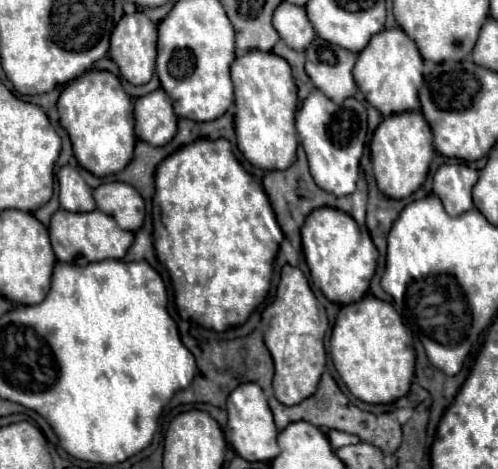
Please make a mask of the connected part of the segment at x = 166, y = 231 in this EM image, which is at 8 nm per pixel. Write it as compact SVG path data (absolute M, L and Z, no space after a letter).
M197 139L197 141L181 147L179 151L175 151L173 155L169 155L157 167L157 173L155 173L155 199L153 199L153 241L157 245L155 251L157 251L159 261L167 267L167 271L171 275L171 283L173 283L173 291L175 291L175 303L177 303L181 319L185 319L185 321L193 319L201 327L215 329L215 331L225 331L227 327L243 325L247 321L247 317L251 315L251 311L257 309L269 293L271 275L273 275L273 261L276 259L283 239L283 232L276 220L272 206L269 205L269 199L267 199L261 183L253 175L249 175L243 165L235 159L227 139L215 139L215 141L213 139Z

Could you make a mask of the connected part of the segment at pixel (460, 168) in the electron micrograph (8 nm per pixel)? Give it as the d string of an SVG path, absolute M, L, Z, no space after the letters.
M445 163L433 177L433 193L443 201L445 211L457 217L473 209L471 189L477 183L479 173L463 163Z

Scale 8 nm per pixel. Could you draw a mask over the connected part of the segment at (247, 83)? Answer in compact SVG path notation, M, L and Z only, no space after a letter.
M249 51L237 57L231 65L231 79L235 85L235 131L237 145L245 159L263 171L283 171L297 161L297 85L291 75L289 63L263 51Z

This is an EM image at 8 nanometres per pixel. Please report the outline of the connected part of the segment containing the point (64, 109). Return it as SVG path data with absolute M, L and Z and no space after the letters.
M97 69L87 71L87 75L81 75L75 83L69 83L61 91L57 109L59 123L67 129L73 143L73 153L83 169L97 177L105 177L123 171L133 161L133 149L137 143L133 133L133 101L113 73Z

